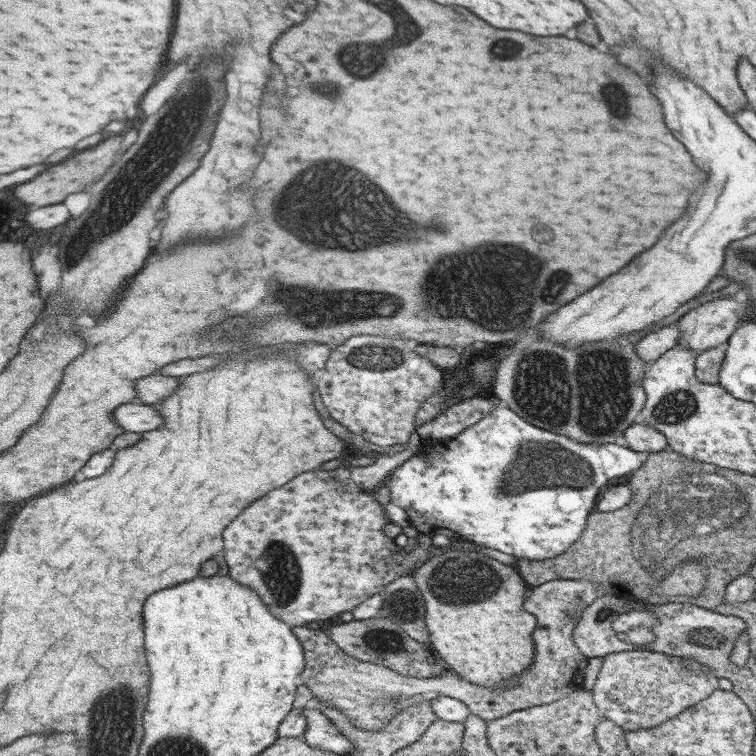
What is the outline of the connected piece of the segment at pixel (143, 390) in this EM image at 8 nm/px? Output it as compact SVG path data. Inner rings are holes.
M162 374L146 375L137 382L137 401L157 405L180 388L180 377Z

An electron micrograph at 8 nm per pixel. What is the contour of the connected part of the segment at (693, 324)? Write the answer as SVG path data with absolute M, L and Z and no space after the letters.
M723 298L702 303L685 312L677 322L677 328L681 330L678 343L683 343L696 354L723 345L737 329L739 316L735 310L741 313L741 308L741 304Z

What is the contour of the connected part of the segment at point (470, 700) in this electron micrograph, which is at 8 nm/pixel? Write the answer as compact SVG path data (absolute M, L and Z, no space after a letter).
M583 579L555 580L532 587L530 597L525 598L523 602L523 608L536 618L532 632L533 663L526 673L519 674L519 678L511 681L513 686L507 688L481 688L469 684L455 673L443 678L403 676L385 666L352 658L324 631L310 629L304 625L292 629L292 633L303 646L303 658L306 658L301 684L313 694L321 706L330 706L342 711L353 727L375 732L387 727L387 723L400 710L418 704L421 700L431 701L439 696L459 699L459 702L466 703L471 713L488 722L513 711L550 704L581 688L588 660L575 646L571 638L572 628L580 614L600 596L598 588L600 586L597 583Z

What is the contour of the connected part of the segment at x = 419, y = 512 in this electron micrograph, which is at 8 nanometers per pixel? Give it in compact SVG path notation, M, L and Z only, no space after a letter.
M499 402L487 416L459 434L423 443L422 449L401 463L386 480L390 492L388 504L403 508L411 526L425 535L440 531L451 540L473 542L517 559L534 561L557 557L569 549L586 528L585 518L596 505L599 490L605 488L609 480L639 469L646 455L613 443L599 443L597 448L597 443L580 443L543 430L521 420L515 411Z

